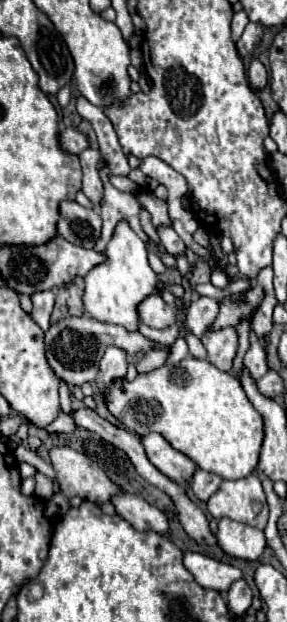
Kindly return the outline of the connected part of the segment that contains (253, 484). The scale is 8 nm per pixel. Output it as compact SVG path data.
M251 474L245 480L223 480L219 490L207 500L207 508L213 518L233 518L255 526L265 528L269 508L261 480Z

